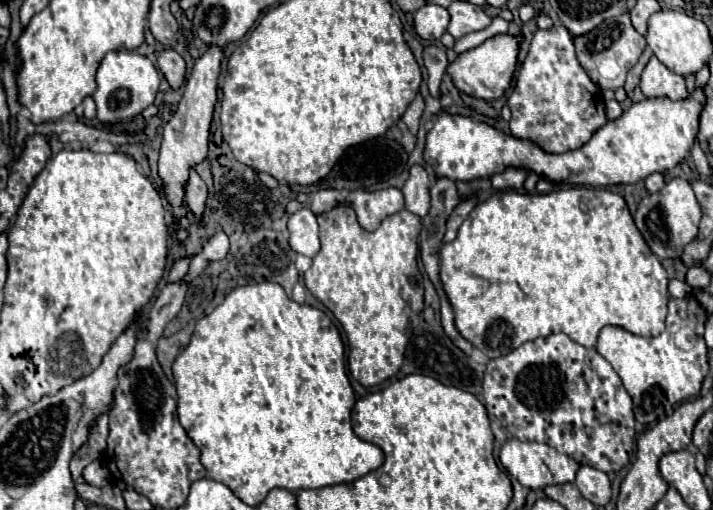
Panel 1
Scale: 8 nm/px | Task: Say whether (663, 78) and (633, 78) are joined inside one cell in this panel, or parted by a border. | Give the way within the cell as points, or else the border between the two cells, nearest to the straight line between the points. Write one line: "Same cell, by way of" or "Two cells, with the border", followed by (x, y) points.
Two cells, with the border (639, 86), (642, 72), (644, 71), (646, 64), (648, 64), (650, 58), (653, 55)

